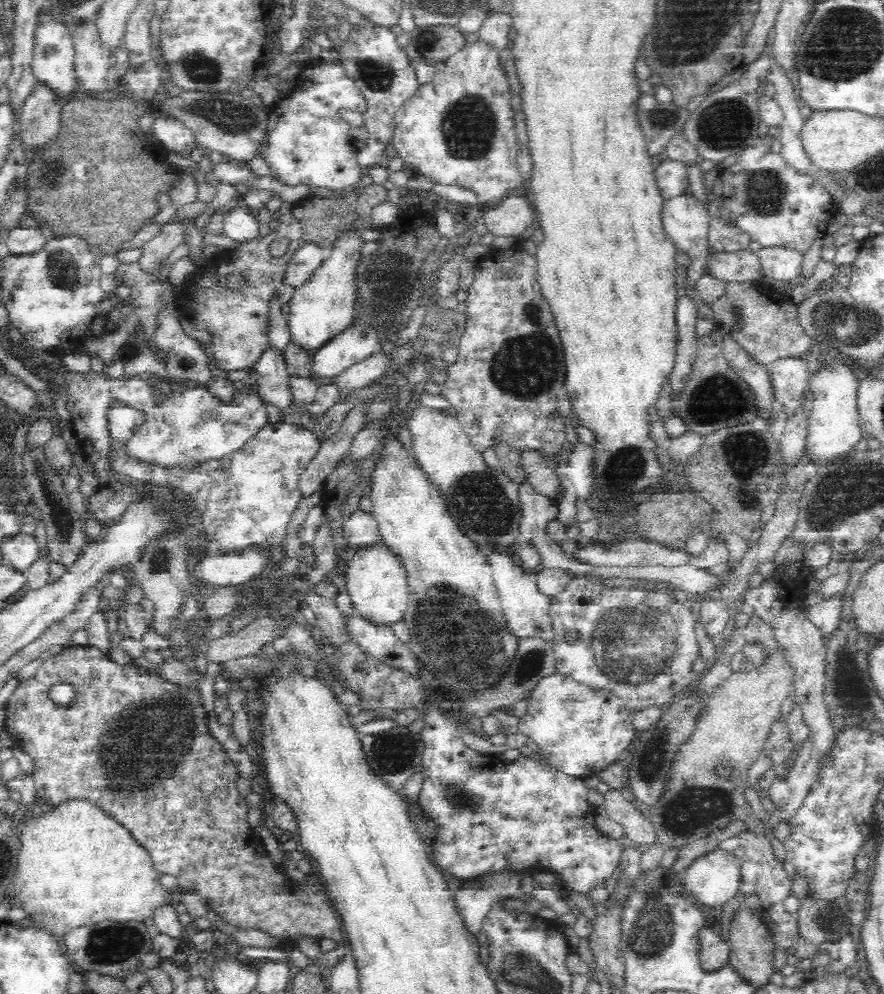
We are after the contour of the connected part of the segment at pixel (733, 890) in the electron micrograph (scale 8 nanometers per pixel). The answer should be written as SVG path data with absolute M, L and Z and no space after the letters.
M717 846L702 856L695 858L686 868L683 889L696 902L704 906L720 906L734 899L739 892L742 863L734 853L722 850Z

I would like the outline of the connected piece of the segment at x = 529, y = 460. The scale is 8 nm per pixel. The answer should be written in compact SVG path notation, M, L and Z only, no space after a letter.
M526 450L520 456L521 469L533 489L549 499L550 504L557 506L562 498L562 485L558 473L546 464L546 459L542 458L537 451Z

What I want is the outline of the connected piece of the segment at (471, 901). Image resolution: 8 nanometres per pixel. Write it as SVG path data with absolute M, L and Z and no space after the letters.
M504 869L487 873L470 879L469 885L460 890L453 889L460 916L475 935L482 930L484 919L496 899L518 900L523 896L522 880L531 875L531 870Z

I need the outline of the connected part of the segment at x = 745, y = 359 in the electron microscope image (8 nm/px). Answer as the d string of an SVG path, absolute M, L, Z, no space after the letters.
M725 336L723 340L724 356L730 365L738 371L740 378L752 385L761 409L760 418L770 418L772 389L769 371L757 363L734 338Z

